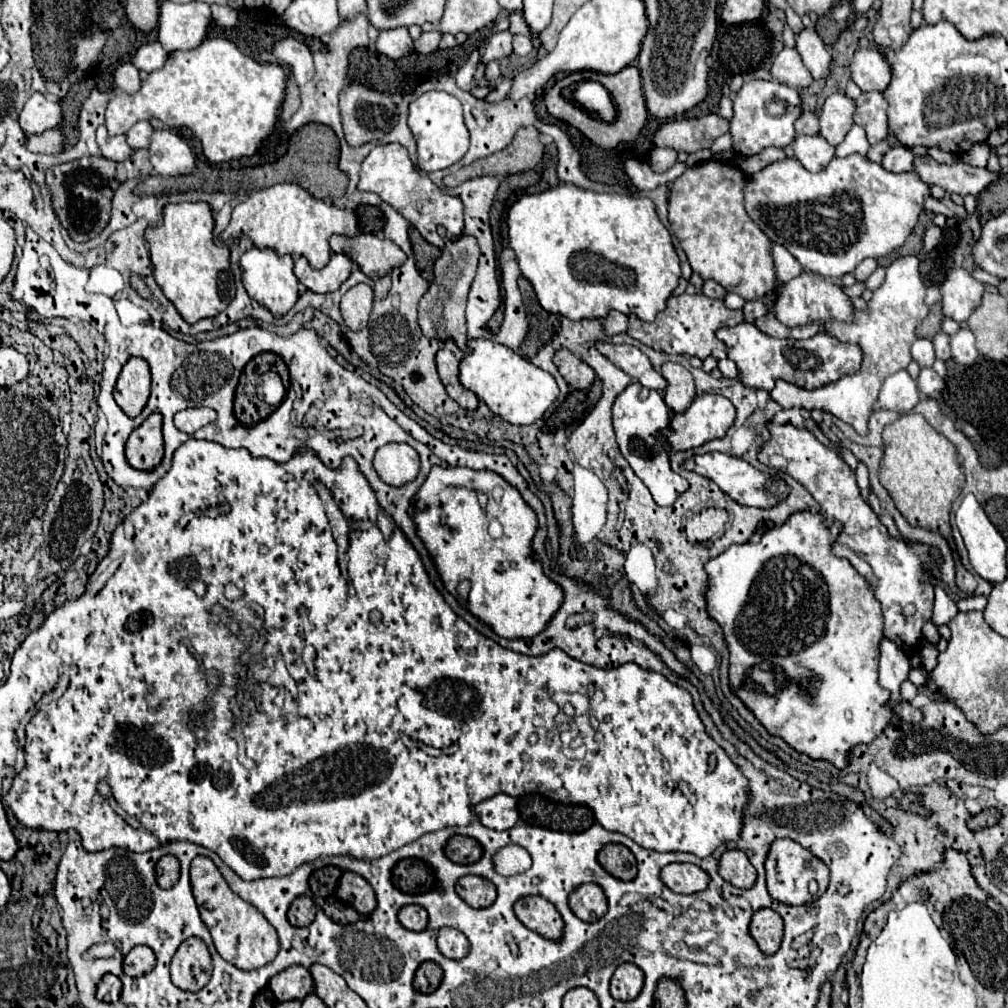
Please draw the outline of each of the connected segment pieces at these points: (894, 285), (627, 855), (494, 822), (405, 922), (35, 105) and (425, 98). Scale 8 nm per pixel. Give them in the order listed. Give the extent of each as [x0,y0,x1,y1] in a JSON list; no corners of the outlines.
[[771,255,929,435],[597,843,637,881],[473,793,519,831],[399,905,427,931],[19,93,61,135],[409,91,469,173]]

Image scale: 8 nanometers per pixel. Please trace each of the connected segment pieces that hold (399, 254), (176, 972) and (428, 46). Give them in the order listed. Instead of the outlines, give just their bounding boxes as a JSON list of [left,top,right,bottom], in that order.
[[329,235,407,281],[171,937,211,991],[415,32,442,53]]

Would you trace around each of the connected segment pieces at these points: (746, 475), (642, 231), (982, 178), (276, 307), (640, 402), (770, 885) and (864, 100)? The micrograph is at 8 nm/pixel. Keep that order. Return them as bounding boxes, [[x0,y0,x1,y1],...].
[[681,453,789,507],[507,183,681,321],[913,155,999,195],[241,249,299,317],[613,383,689,505],[765,839,829,905],[853,91,887,145]]

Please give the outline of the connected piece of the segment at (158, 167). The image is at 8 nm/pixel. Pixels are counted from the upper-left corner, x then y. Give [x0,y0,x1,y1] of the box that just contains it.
[149,131,197,177]

